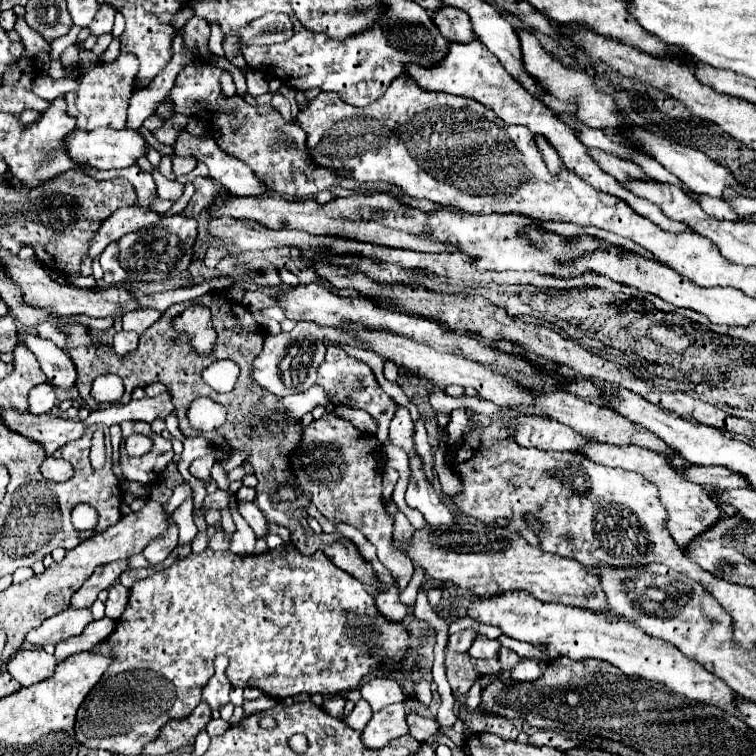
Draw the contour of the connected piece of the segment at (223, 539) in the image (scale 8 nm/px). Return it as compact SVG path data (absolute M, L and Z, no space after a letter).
M219 530L211 540L209 540L209 548L211 550L215 550L215 552L225 552L225 550L229 550L229 536L225 536L225 532L223 530Z

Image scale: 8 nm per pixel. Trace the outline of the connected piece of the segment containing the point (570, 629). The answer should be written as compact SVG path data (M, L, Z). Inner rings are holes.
M507 592L493 600L473 598L469 602L469 616L483 624L501 628L503 634L509 638L531 644L547 644L547 654L551 658L559 658L559 656L569 656L573 660L599 658L621 668L621 672L625 674L637 674L647 680L661 682L689 700L713 704L723 708L725 712L735 712L735 704L733 704L735 694L729 686L723 684L721 678L707 672L699 662L685 658L673 644L651 638L641 628L625 620L609 622L595 612L563 606L563 604L545 604L525 592Z

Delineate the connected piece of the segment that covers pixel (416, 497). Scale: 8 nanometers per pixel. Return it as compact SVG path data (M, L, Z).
M419 454L409 456L409 470L411 470L411 478L405 494L407 506L419 510L429 524L435 524L435 526L453 524L455 516L449 512L445 502L435 494L431 482L425 476L423 458Z

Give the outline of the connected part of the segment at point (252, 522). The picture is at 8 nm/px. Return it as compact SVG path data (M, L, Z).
M243 502L239 508L239 514L247 520L247 524L255 530L257 538L265 538L269 532L269 522L265 520L265 516L261 514L261 510L253 504L253 502Z

